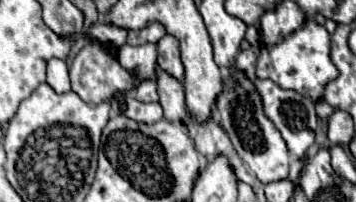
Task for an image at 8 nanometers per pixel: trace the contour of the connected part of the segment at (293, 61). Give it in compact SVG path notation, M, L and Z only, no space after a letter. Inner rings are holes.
M307 19L307 23L285 37L283 43L275 47L263 47L261 55L257 59L257 77L259 79L271 79L281 89L293 89L303 97L309 97L311 101L319 101L323 97L325 85L333 81L339 71L333 65L331 57L331 35L323 25L317 25L313 19Z

